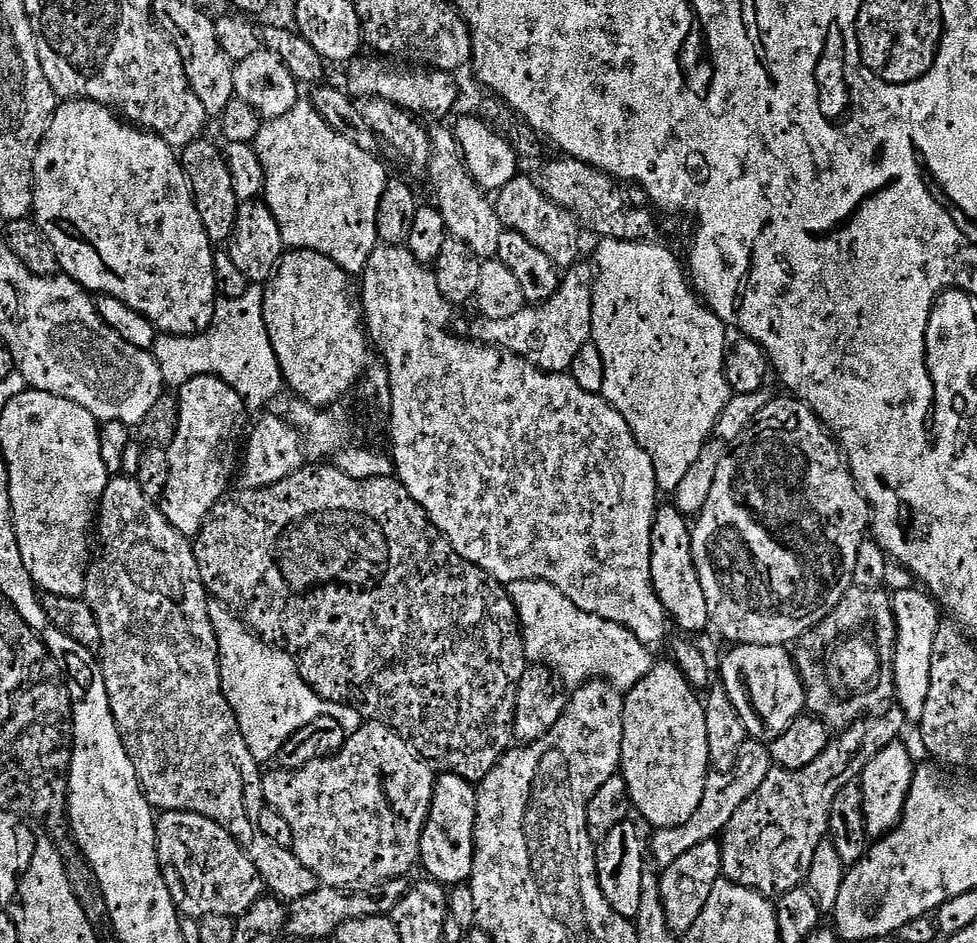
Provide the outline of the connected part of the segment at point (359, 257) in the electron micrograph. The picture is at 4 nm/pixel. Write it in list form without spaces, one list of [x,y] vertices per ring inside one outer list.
[[[310,102],[298,103],[294,110],[286,110],[282,118],[267,121],[256,136],[254,147],[264,171],[262,200],[274,214],[285,245],[292,250],[314,250],[330,258],[349,277],[359,277],[370,254],[378,247],[378,202],[382,202],[382,194],[390,179],[390,173],[384,169],[383,162],[376,160],[380,158],[366,150],[358,150],[354,142],[346,142],[342,134],[326,126]]]

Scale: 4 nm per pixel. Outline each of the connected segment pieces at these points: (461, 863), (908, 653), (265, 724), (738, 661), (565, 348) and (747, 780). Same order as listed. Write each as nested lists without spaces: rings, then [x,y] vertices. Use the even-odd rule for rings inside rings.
[[[440,774],[432,786],[432,805],[420,839],[419,863],[437,884],[460,884],[472,875],[472,856],[476,852],[476,788],[469,781]]]
[[[916,586],[895,593],[892,596],[892,609],[896,615],[895,699],[898,701],[900,711],[909,721],[919,722],[928,701],[927,687],[933,661],[934,638],[942,623],[942,612],[927,591]],[[907,684],[917,684],[920,688],[904,688]]]
[[[219,602],[209,603],[208,617],[220,647],[220,688],[257,762],[275,761],[282,742],[286,742],[294,730],[302,730],[302,726],[314,722],[314,718],[334,718],[339,724],[349,723],[349,709],[322,699],[300,677],[295,660],[287,652],[249,632],[241,620]]]
[[[737,644],[729,647],[726,658],[721,659],[720,672],[726,674],[733,668],[740,675],[744,688],[748,691],[748,700],[756,711],[764,728],[772,732],[773,737],[780,736],[790,722],[794,722],[805,711],[804,683],[798,674],[792,653],[784,646],[754,646]]]
[[[577,262],[560,277],[560,285],[545,304],[526,306],[519,316],[505,320],[486,320],[476,318],[469,326],[467,335],[471,339],[499,348],[515,356],[520,356],[535,368],[544,372],[569,371],[568,367],[580,356],[580,351],[592,338],[592,285],[594,272],[584,262]]]
[[[755,738],[745,740],[736,755],[736,765],[729,772],[709,775],[708,784],[702,794],[702,802],[685,824],[673,828],[658,828],[651,833],[653,835],[652,844],[650,840],[651,863],[653,860],[657,864],[655,867],[660,870],[669,868],[671,864],[678,862],[678,858],[682,858],[682,854],[686,854],[686,850],[694,850],[694,846],[707,840],[716,840],[728,827],[730,818],[734,818],[738,806],[742,806],[742,802],[746,802],[746,798],[750,798],[750,794],[754,794],[754,790],[758,790],[762,782],[766,782],[773,767],[772,757],[765,745],[763,748]]]

